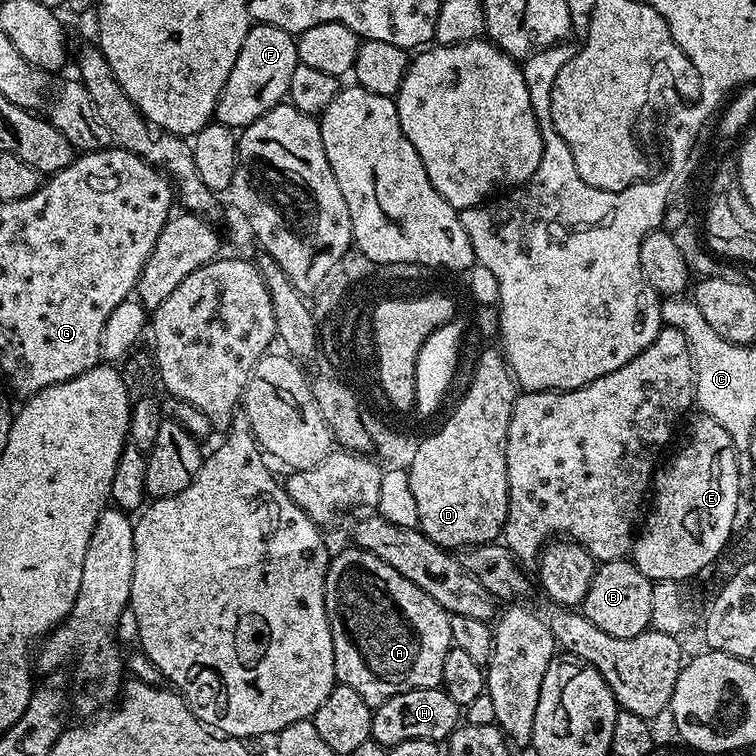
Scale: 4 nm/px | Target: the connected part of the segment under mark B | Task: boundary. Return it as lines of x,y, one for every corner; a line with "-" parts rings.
631,559
606,560
597,567
594,578
590,582
590,590
586,594
582,605
582,611
598,630
606,630
614,638
634,638
634,634
642,634
649,631
651,622
651,592
653,581
647,580
638,570

